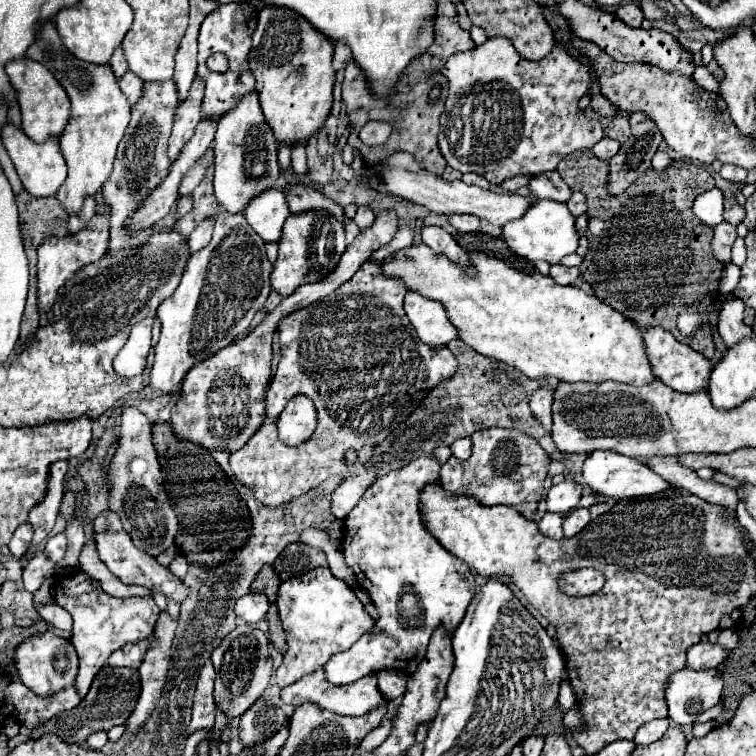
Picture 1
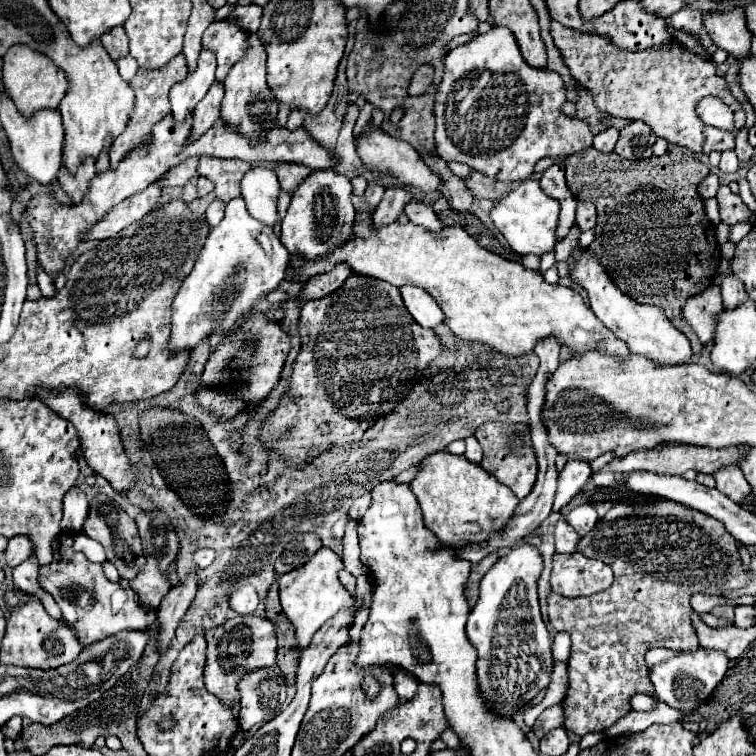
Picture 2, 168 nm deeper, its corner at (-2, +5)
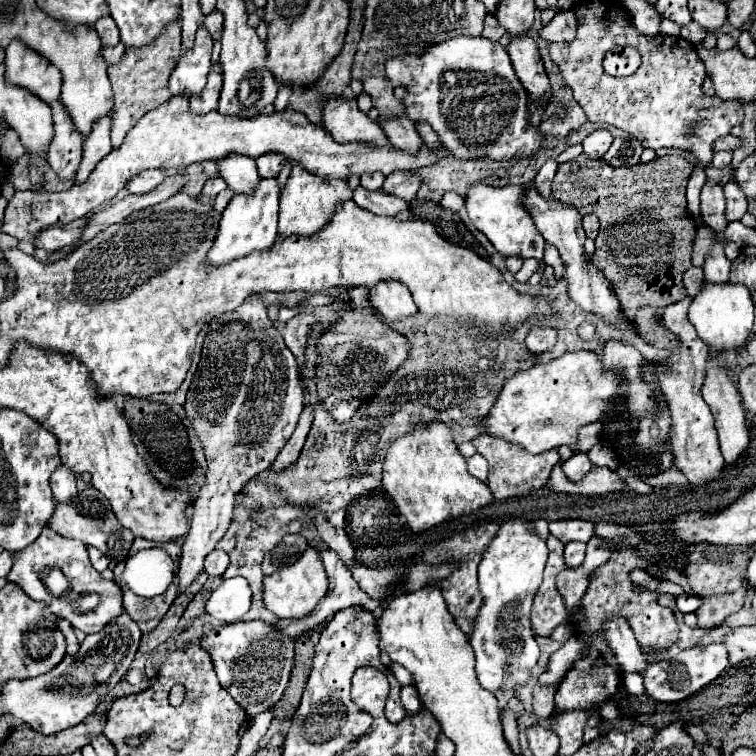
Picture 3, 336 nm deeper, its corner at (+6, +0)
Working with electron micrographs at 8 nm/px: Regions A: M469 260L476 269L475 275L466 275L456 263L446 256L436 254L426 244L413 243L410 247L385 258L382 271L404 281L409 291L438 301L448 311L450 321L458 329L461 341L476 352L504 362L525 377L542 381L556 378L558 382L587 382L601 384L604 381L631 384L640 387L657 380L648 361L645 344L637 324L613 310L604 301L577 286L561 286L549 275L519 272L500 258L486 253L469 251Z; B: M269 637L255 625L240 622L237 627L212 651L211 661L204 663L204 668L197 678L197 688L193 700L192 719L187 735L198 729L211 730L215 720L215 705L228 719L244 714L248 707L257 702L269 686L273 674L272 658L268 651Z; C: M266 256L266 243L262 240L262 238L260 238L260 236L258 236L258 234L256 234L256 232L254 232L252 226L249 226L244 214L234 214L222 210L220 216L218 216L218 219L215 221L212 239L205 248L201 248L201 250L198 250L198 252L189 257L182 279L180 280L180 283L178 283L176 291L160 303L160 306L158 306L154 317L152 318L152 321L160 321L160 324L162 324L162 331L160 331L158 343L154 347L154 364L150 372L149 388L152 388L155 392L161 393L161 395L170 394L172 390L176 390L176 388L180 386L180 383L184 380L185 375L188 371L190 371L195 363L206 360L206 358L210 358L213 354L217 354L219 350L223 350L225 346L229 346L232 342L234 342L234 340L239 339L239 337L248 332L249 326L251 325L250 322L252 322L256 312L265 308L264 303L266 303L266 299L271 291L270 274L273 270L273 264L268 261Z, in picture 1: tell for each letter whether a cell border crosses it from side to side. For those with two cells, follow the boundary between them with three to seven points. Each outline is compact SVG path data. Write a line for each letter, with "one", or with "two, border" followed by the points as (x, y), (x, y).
A: one
B: two, border (211, 661), (215, 671), (214, 684), (212, 686), (212, 697), (215, 704)
C: one

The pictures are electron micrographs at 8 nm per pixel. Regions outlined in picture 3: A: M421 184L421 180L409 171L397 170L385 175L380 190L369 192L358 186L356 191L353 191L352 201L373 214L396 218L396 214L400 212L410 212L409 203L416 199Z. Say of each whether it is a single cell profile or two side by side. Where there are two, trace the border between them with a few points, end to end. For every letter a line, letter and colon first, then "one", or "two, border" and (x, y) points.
A: two, border (380, 189), (385, 193), (390, 193), (404, 199), (408, 203)

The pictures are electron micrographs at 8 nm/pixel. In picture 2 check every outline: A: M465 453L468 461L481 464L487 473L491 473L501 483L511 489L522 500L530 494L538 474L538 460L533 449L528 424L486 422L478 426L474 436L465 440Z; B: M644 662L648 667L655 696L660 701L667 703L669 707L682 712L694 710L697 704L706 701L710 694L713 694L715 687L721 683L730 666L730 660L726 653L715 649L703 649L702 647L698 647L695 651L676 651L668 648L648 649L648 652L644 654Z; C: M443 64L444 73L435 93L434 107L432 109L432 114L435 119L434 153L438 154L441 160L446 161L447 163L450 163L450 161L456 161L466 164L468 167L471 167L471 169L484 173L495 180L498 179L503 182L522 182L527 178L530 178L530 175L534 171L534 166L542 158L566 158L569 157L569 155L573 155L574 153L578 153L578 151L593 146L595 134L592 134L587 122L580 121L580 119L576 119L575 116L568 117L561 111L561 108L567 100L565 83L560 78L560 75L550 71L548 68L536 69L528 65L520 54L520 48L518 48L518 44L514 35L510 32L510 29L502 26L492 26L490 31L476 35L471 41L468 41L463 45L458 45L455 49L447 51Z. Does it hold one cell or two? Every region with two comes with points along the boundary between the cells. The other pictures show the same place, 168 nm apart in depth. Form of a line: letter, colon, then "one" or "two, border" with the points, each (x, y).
A: two, border (472, 436), (481, 446), (481, 463)
B: one
C: one

